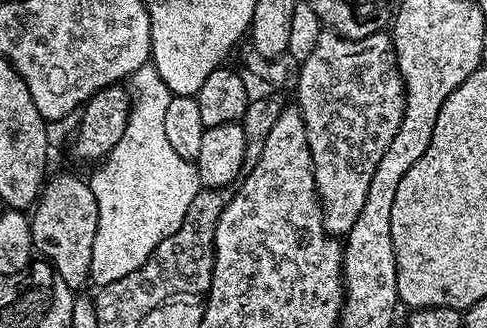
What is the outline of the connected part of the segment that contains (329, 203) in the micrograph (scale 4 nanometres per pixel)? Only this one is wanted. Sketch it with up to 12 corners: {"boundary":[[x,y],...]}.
{"boundary":[[391,35],[300,65],[324,230],[343,238],[402,122]]}

